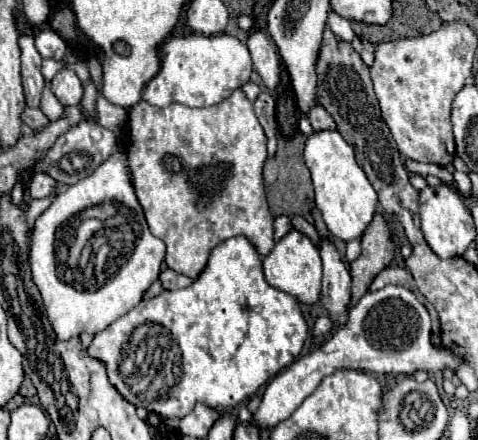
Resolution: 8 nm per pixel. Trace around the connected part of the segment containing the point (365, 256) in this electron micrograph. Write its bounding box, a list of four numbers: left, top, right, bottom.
[351,212,395,304]

